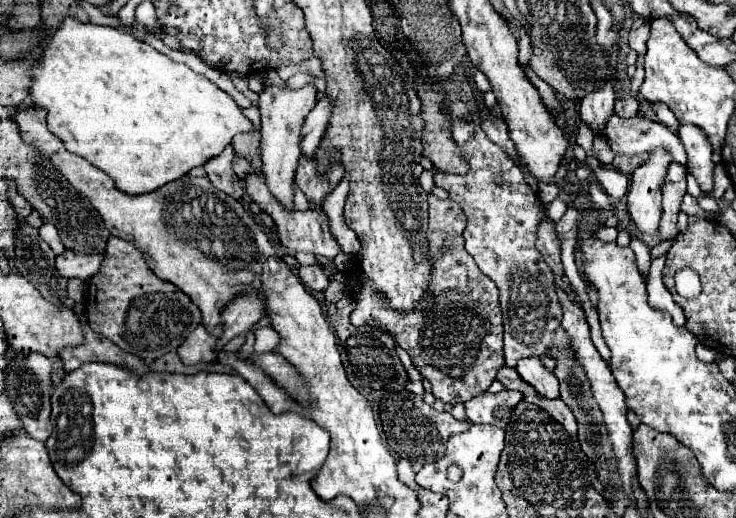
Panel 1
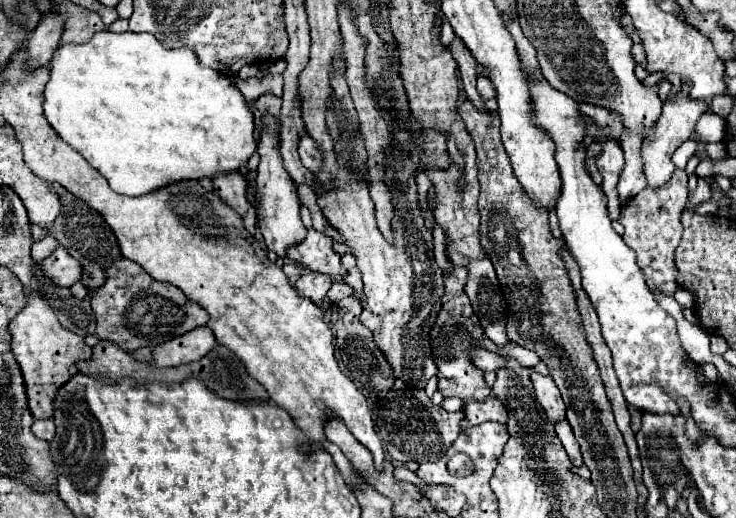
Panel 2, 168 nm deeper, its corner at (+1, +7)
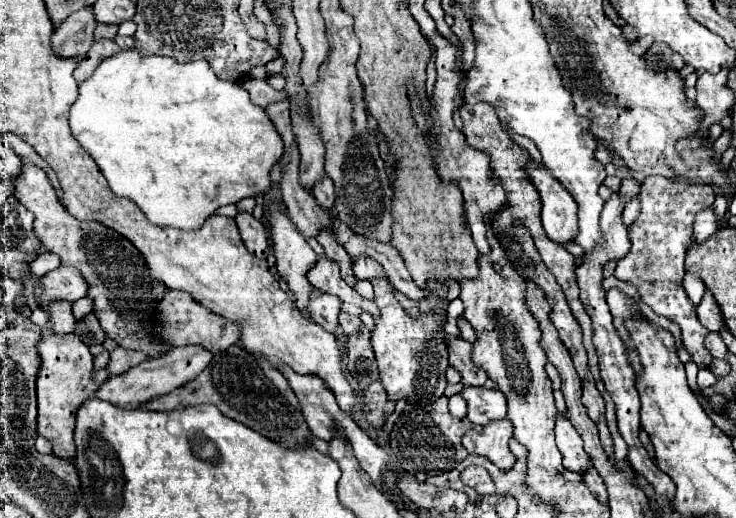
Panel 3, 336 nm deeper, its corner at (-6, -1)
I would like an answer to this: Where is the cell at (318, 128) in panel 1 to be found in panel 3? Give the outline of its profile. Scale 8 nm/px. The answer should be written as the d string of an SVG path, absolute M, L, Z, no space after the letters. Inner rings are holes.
M324 175L312 187L312 193L314 193L318 205L322 205L324 209L332 209L334 207L334 183L332 183L332 179L328 179L328 175Z

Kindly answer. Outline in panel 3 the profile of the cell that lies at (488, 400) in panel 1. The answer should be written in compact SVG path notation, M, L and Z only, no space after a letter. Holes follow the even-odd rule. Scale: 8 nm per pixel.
M504 417L500 421L490 421L482 427L482 431L468 431L462 439L462 445L468 449L468 453L484 455L500 469L510 469L514 465L514 457L508 449L512 433L512 423Z

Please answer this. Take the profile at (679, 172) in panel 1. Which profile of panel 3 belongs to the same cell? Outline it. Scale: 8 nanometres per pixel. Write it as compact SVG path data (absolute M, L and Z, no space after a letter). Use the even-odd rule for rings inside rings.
M650 175L640 187L642 209L636 221L630 225L630 253L618 261L614 277L620 281L636 285L640 299L658 315L674 321L682 329L684 349L692 355L698 367L708 367L712 361L710 351L704 347L704 337L708 329L698 321L692 301L682 287L684 279L684 255L692 237L694 215L714 203L714 189L710 185L692 183L672 183L659 175Z

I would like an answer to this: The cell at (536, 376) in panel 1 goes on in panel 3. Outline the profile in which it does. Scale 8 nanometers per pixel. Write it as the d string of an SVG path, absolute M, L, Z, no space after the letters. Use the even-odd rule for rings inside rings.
M556 413L556 445L564 457L564 467L570 471L586 471L590 457L582 447L582 439L574 425L568 421L566 413Z

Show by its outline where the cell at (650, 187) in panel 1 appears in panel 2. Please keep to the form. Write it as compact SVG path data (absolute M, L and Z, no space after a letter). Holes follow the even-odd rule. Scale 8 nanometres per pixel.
M687 81L673 97L673 101L667 101L663 105L663 113L661 119L657 121L655 133L651 137L651 141L645 143L643 151L641 151L641 159L643 159L643 167L645 167L645 179L649 187L661 187L669 181L669 177L675 171L675 165L671 161L671 155L675 153L675 149L687 141L693 133L695 133L695 125L701 119L701 115L707 113L707 103L705 101L697 101L689 97L689 89L691 89L691 81Z

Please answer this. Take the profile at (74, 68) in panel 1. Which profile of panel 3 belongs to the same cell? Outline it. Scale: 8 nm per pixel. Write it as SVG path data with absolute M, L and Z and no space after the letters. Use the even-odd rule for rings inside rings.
M130 47L130 49L120 49L120 53L110 55L108 59L104 59L98 69L78 85L78 97L70 107L70 131L76 137L76 141L90 153L90 157L96 161L98 169L102 171L102 175L106 177L110 189L114 191L114 195L118 197L126 197L130 201L134 201L144 213L146 217L160 227L176 227L176 229L198 229L202 227L204 219L208 215L212 215L218 207L228 205L228 203L238 203L244 197L254 197L258 193L266 193L270 189L270 169L272 165L280 159L284 145L280 135L276 133L274 125L270 123L270 119L266 117L264 109L254 105L248 97L248 93L238 87L232 81L222 81L214 75L214 71L210 69L208 61L198 59L198 61L190 61L190 63L178 63L172 57L160 57L160 55L142 55L140 49Z

